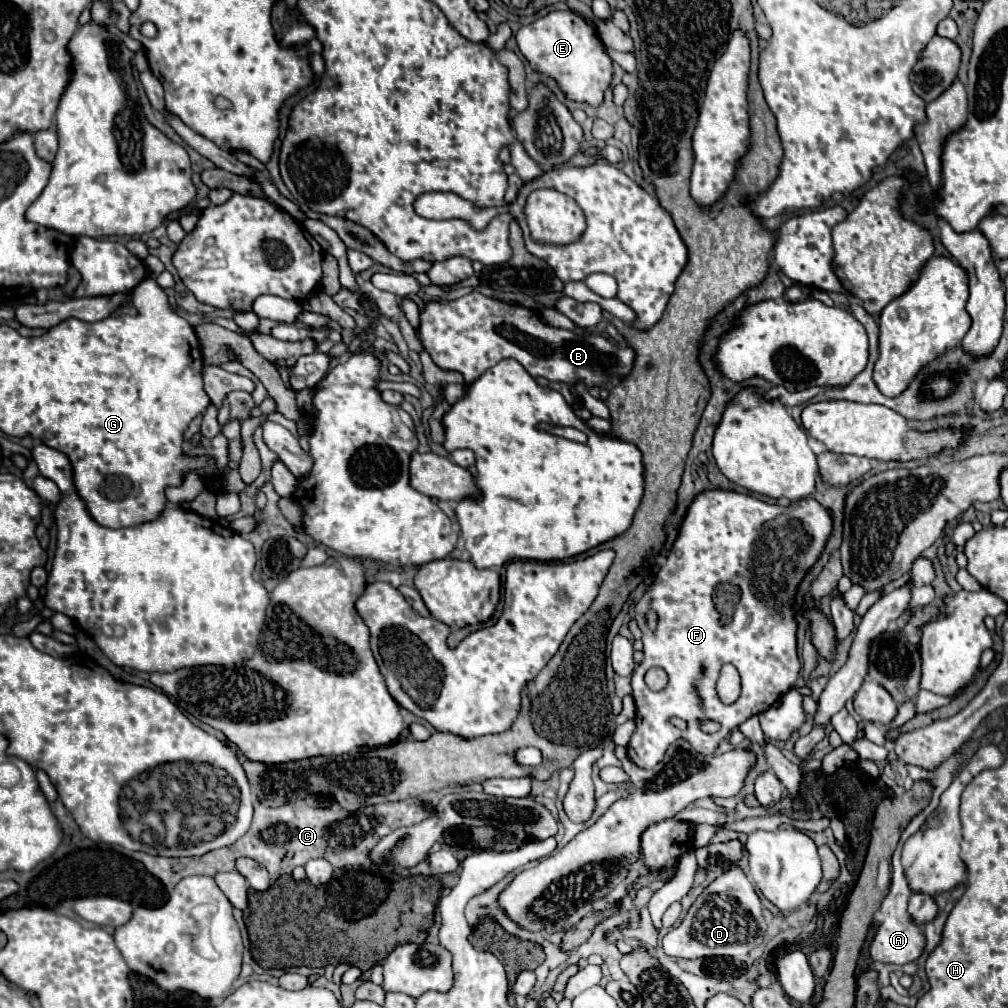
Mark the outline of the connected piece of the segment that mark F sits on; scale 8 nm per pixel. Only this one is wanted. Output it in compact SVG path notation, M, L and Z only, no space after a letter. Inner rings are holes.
M704 490L690 502L666 564L658 570L650 588L636 604L634 618L638 620L644 642L644 660L632 674L636 732L628 744L628 756L636 766L644 770L654 768L664 758L668 744L678 738L688 740L700 754L714 754L718 744L730 736L734 728L738 728L746 718L770 708L796 684L800 672L800 660L796 654L796 594L808 570L822 556L832 528L834 522L830 510L816 500L796 500L788 506L778 506L734 490ZM718 582L730 582L740 588L740 602L732 614L732 622L726 626L718 624L720 614L712 602L712 592ZM648 610L656 612L658 616L656 632L646 626ZM724 664L734 664L742 678L742 694L734 704L724 704L716 694L716 680ZM652 666L660 666L668 674L668 686L660 692L652 692L644 682L644 674ZM672 716L686 720L688 730L682 732L674 726L668 726ZM702 718L720 722L720 730L716 734L704 734L698 726L698 720Z

